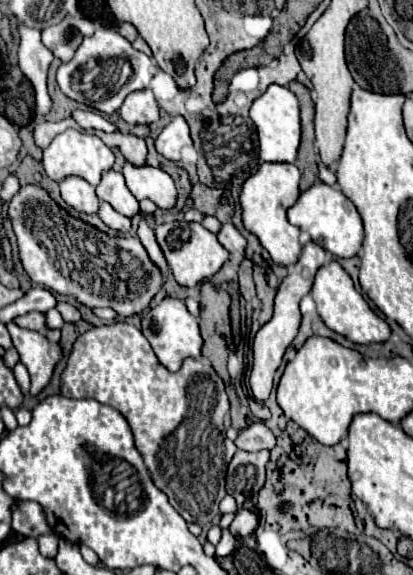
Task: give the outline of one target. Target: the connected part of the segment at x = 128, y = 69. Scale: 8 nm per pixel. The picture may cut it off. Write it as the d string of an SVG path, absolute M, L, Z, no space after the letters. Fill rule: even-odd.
M100 25L96 28L92 38L86 38L82 42L74 58L58 68L56 78L58 78L60 90L68 98L80 104L92 106L104 114L112 114L114 108L118 108L130 92L148 88L154 72L156 72L156 66L152 58L134 50L132 44L118 32L118 28ZM116 88L120 90L110 96L108 90L116 90Z

